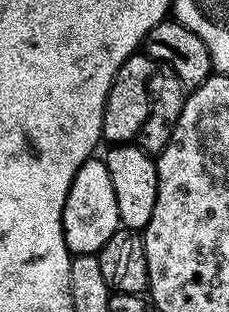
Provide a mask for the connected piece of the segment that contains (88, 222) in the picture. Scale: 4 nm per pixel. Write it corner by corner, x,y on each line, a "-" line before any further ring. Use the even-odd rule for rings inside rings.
90,157
81,166
79,173
75,173
71,189
67,193
67,201
63,205
63,233
67,249
73,255
96,255
101,246
119,230
120,222
119,205
115,205
115,189
111,189
111,173
107,173
104,158

